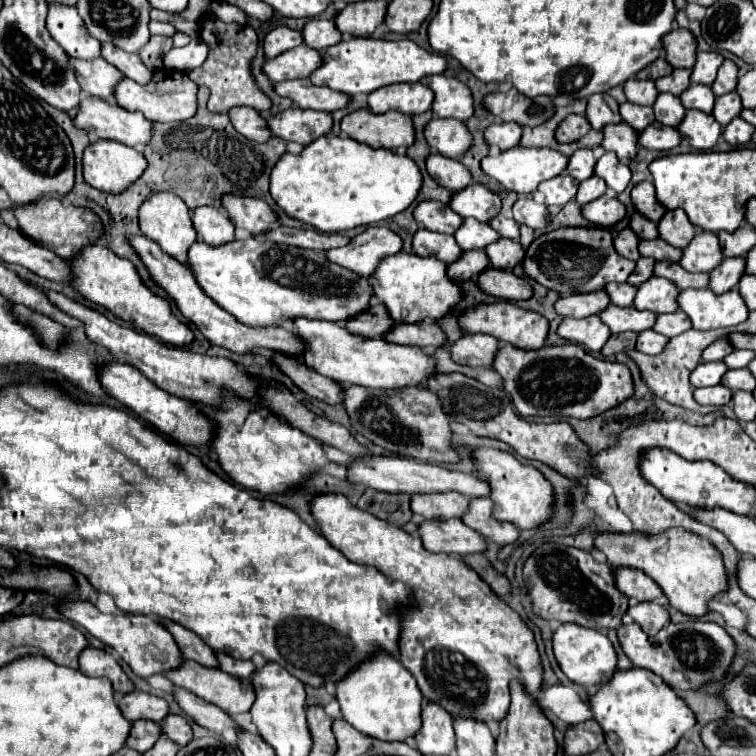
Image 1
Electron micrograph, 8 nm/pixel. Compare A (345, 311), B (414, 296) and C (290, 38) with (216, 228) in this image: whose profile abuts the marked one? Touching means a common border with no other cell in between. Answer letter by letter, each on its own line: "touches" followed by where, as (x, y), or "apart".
A: touches (218, 244)
B: apart
C: apart

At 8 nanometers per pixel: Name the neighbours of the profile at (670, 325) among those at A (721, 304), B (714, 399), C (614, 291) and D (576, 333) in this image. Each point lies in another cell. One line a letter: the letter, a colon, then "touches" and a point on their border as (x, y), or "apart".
A: touches (687, 316)
B: apart
C: apart
D: apart

